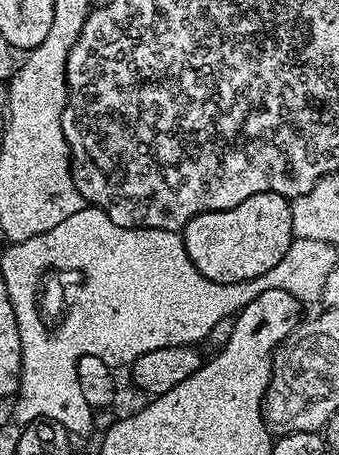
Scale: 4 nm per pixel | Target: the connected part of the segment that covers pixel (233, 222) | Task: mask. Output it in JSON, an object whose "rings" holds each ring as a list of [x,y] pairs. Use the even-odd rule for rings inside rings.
{"rings":[[[264,192],[256,196],[248,196],[248,200],[236,204],[236,208],[204,212],[188,220],[188,224],[180,233],[192,264],[196,264],[198,271],[208,276],[208,280],[216,280],[220,284],[232,284],[252,280],[256,276],[264,276],[268,268],[276,268],[276,264],[284,260],[284,252],[288,252],[288,248],[294,243],[290,204],[291,199],[272,192]]]}

